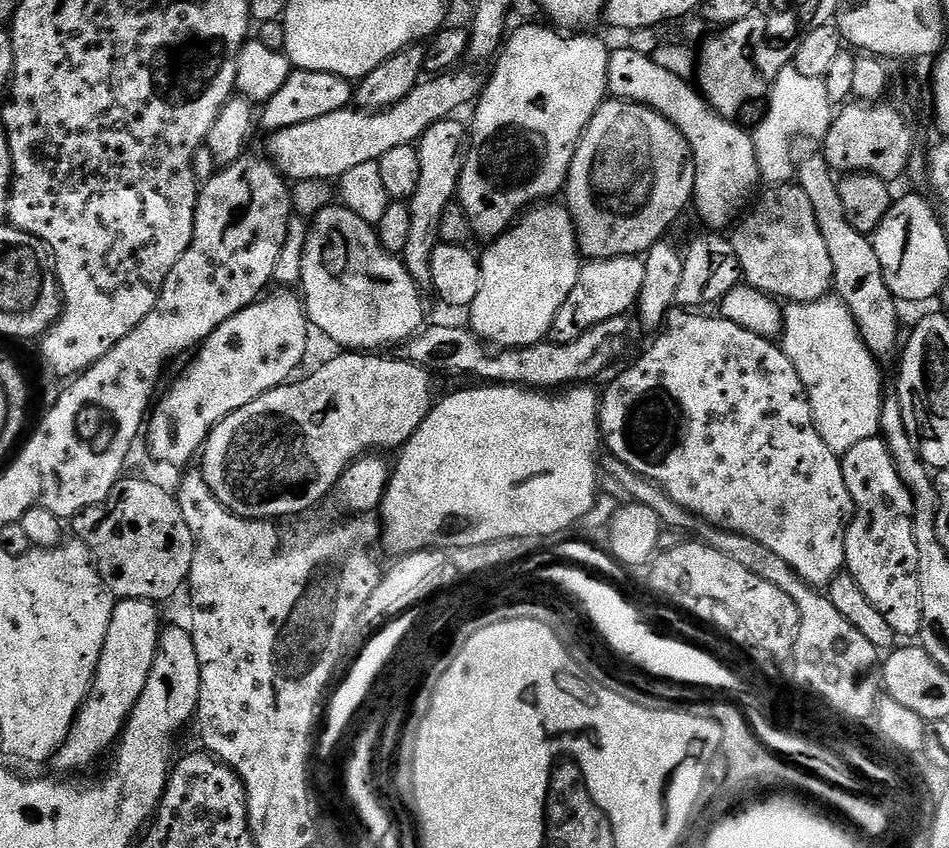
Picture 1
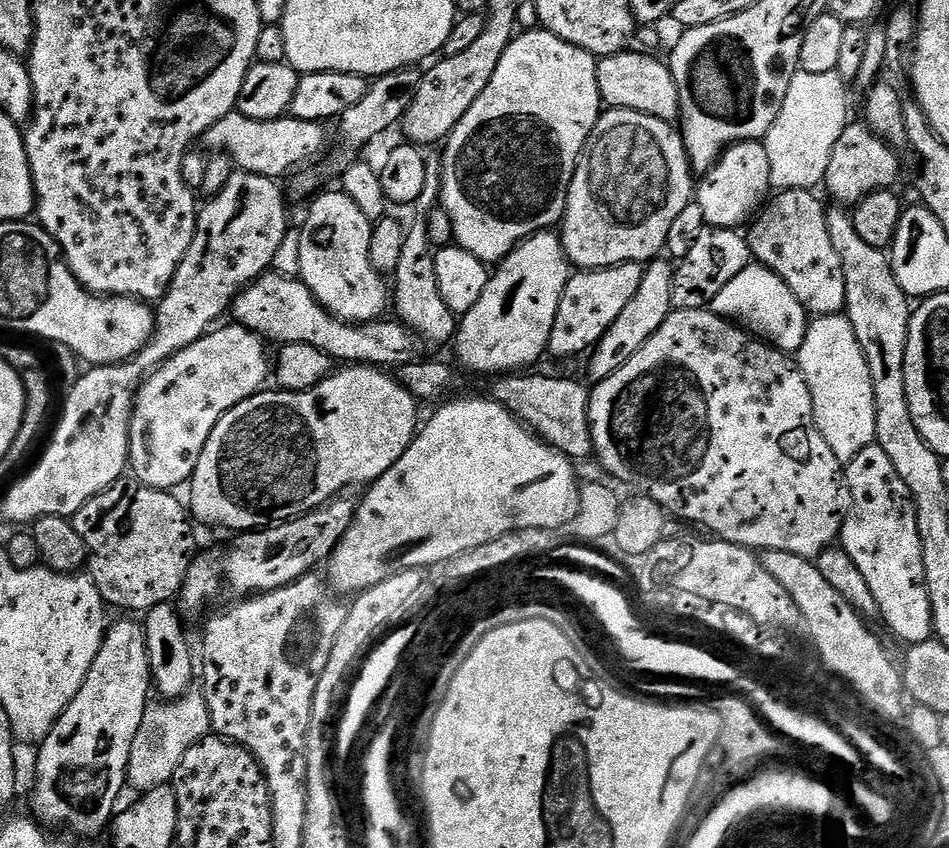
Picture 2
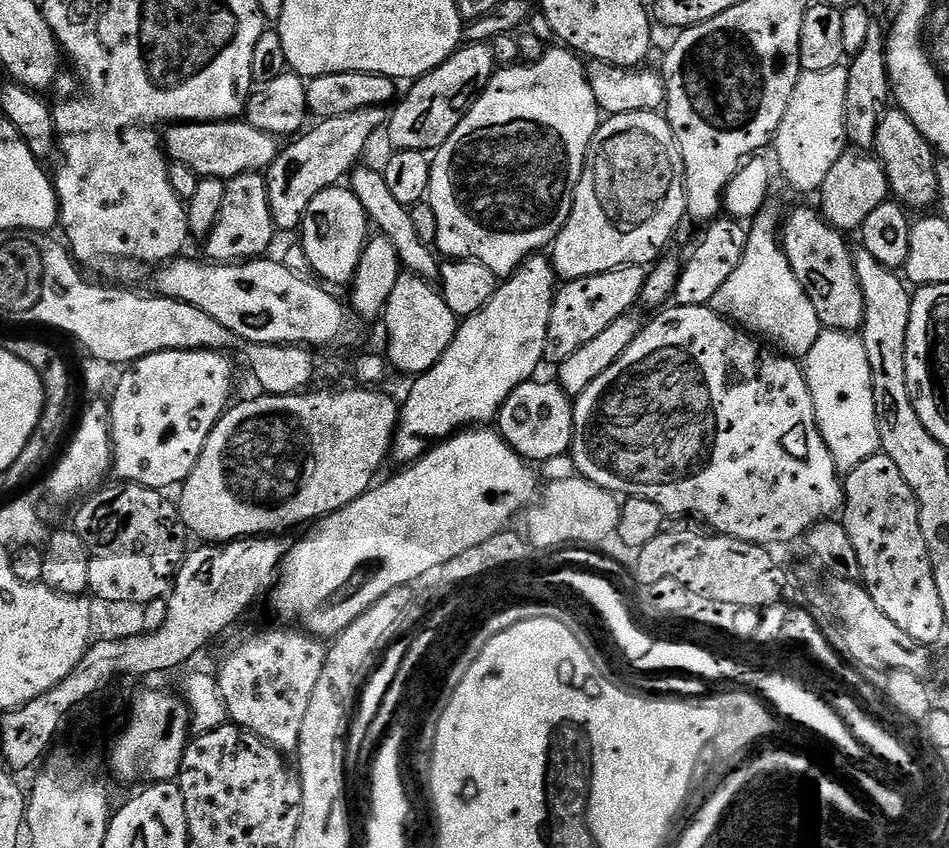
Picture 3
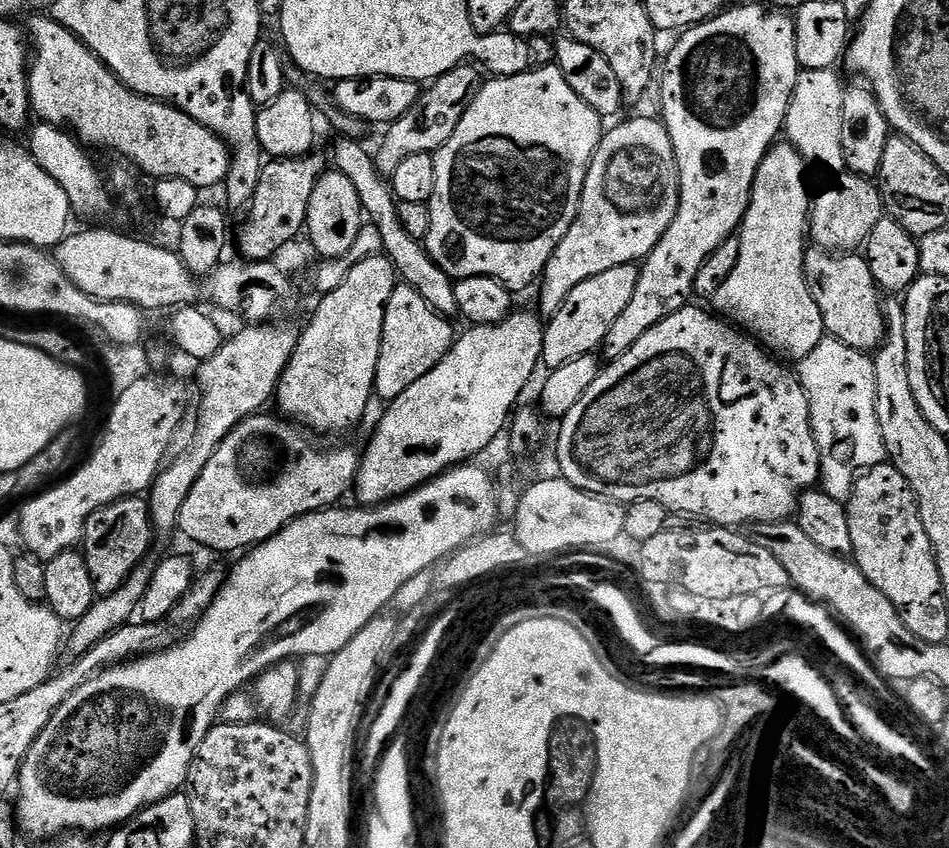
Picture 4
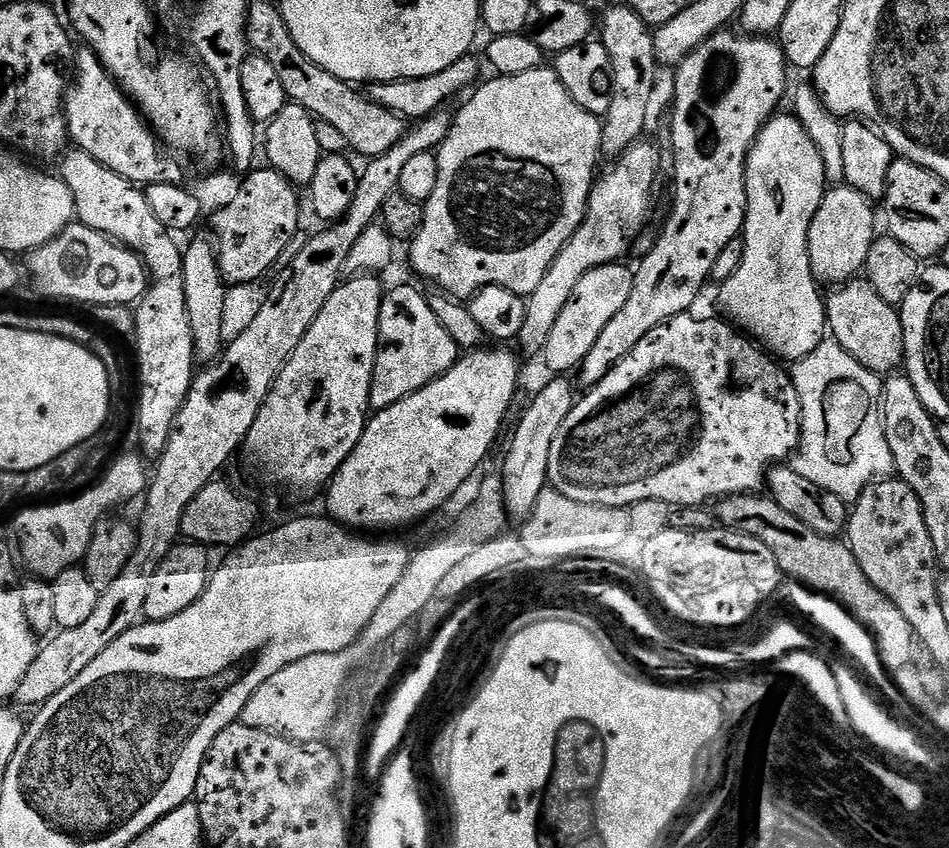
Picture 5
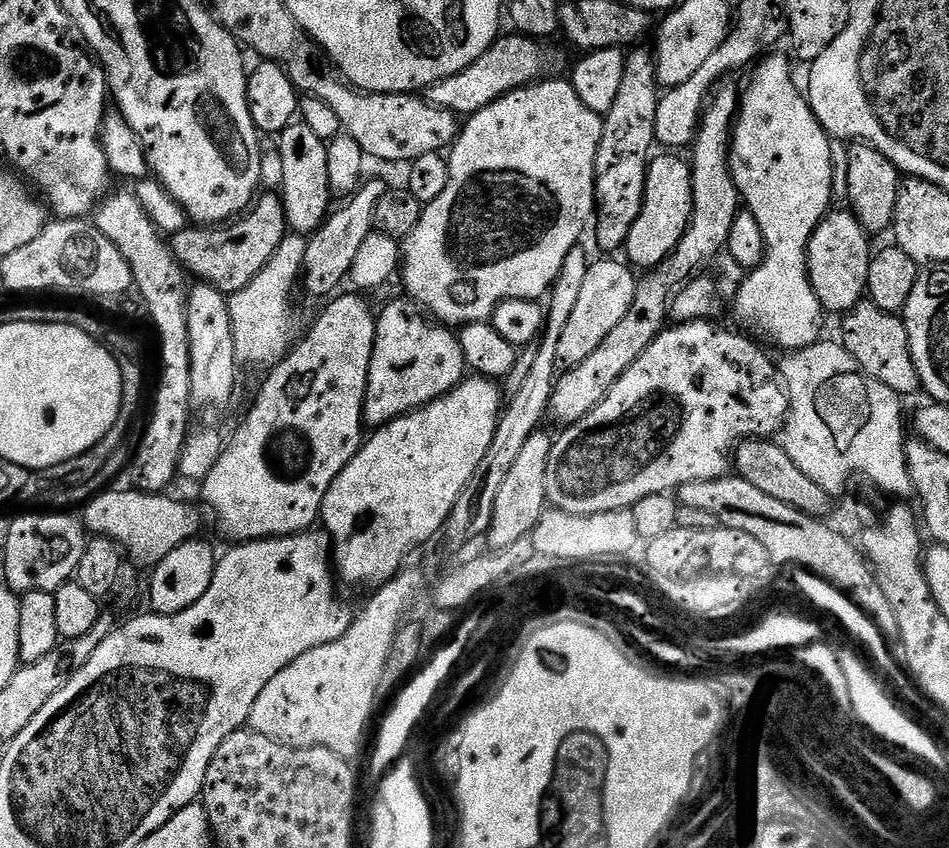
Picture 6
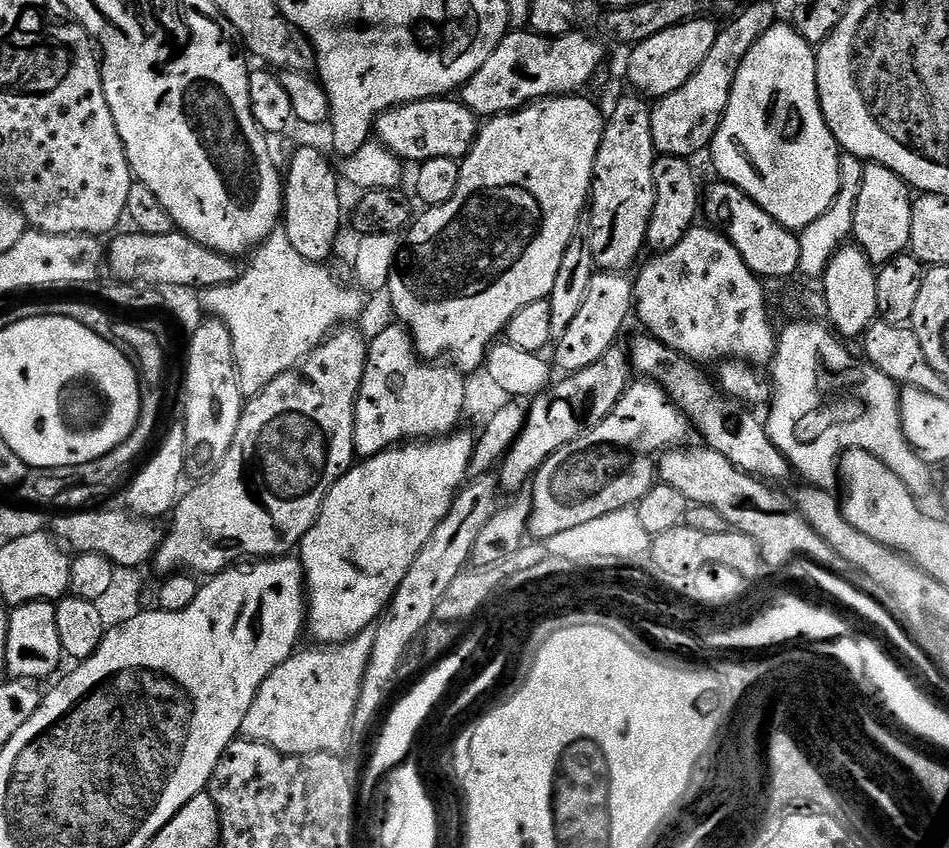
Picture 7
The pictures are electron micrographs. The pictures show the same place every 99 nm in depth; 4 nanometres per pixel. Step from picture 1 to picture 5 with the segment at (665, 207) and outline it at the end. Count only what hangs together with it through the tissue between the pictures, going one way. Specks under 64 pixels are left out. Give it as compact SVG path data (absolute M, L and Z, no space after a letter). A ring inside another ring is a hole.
M637 142L620 153L613 168L599 173L592 185L588 199L588 209L578 230L566 242L566 246L554 258L550 270L546 270L542 282L527 296L526 323L522 325L518 337L519 351L528 356L539 357L544 351L550 333L554 331L554 322L558 314L570 302L574 286L598 266L617 263L630 245L639 240L648 219L652 216L652 207L656 204L656 183L660 180L660 152L652 144Z

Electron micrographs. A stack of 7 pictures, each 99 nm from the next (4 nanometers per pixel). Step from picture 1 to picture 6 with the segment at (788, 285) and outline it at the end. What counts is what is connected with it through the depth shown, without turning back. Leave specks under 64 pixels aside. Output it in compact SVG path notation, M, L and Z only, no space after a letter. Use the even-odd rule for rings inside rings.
M861 302L849 310L843 317L844 349L851 354L854 362L858 362L861 372L870 374L882 386L890 386L901 398L912 396L921 391L918 370L914 366L914 358L910 354L910 342L906 334L903 319L896 314L885 314L870 302Z

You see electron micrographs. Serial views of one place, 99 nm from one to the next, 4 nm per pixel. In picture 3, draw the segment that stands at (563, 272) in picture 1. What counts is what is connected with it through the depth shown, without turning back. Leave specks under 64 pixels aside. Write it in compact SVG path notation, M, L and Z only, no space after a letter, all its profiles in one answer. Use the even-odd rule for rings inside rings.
M544 254L529 256L528 259L520 265L517 271L513 272L511 276L507 277L507 279L497 287L496 293L490 298L490 302L486 302L486 306L482 306L482 310L478 310L478 314L467 317L467 319L457 327L456 337L450 342L450 346L444 351L442 358L429 372L421 372L416 379L413 379L413 389L410 390L409 396L402 401L402 407L398 412L398 427L394 437L394 456L397 456L400 460L404 460L400 462L419 460L420 457L428 451L433 442L443 441L445 438L453 435L457 430L464 430L469 426L484 426L487 425L484 424L487 420L490 420L490 422L495 421L497 419L497 412L503 406L503 403L506 402L511 392L515 390L516 387L522 386L523 383L531 381L533 377L537 375L535 372L539 370L540 364L543 365L545 363L546 330L550 326L552 298L557 288L558 277L555 270L552 269L551 259Z

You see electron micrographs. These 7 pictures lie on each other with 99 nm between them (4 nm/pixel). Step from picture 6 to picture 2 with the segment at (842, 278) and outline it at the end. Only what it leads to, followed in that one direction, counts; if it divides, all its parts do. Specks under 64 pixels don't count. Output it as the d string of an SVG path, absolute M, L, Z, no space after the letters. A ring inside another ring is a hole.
M864 122L849 123L842 130L842 136L831 151L830 164L826 169L823 187L828 187L828 192L833 196L835 203L840 206L855 206L874 192L883 192L893 187L892 183L900 176L900 160L896 157L897 149L878 137L867 127Z

